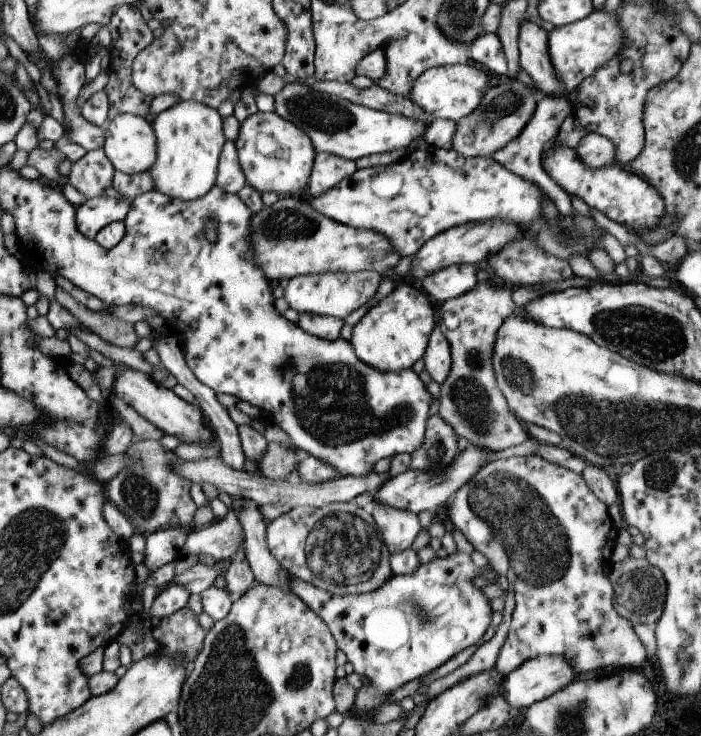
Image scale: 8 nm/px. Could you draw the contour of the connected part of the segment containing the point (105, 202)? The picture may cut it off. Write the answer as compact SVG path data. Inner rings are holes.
M106 195L87 199L76 208L75 222L77 230L88 239L94 239L100 230L112 222L124 221L130 209L122 198L115 200Z

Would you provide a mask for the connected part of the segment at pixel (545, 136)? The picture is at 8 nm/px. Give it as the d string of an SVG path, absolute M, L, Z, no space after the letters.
M542 96L539 99L536 112L532 115L532 118L528 121L524 130L516 137L504 146L500 148L491 158L494 162L498 162L504 168L507 168L512 174L524 178L524 180L537 183L537 185L549 195L549 198L554 203L554 206L561 212L563 216L574 216L574 207L572 207L572 202L570 202L569 194L560 188L548 176L548 172L544 170L542 166L542 157L545 146L556 138L558 130L560 130L561 124L566 120L567 116L570 116L573 112L571 107L571 97L567 96Z

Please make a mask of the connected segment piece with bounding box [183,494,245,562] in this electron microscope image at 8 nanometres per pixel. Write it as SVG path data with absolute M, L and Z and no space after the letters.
M220 494L217 497L227 507L226 516L216 519L205 527L189 529L183 553L210 554L217 562L232 558L240 548L244 548L244 530L233 510L233 499L230 495Z

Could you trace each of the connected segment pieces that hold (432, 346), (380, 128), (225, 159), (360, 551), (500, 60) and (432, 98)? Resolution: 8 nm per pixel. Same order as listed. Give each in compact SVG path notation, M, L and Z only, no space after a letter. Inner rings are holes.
M438 326L435 327L429 337L423 359L425 370L431 380L442 385L451 370L451 349L448 340Z
M297 81L286 84L274 95L274 102L274 113L304 130L317 153L333 154L348 160L356 161L373 153L382 154L398 148L406 150L414 140L424 136L427 128L420 120L355 105L351 100L314 90Z
M226 140L218 162L216 186L230 194L238 194L246 186L247 180L238 160L235 142Z
M357 503L300 506L270 521L266 544L270 554L294 578L328 590L330 594L364 594L380 588L390 576L390 552L376 531L372 514Z
M480 32L478 38L474 38L469 45L471 59L476 64L486 66L488 72L496 76L507 76L508 66L505 52L498 34Z
M467 63L439 66L426 70L424 74L420 74L420 78L416 78L409 99L436 119L458 122L462 118L468 118L478 108L480 100L489 89L488 82L488 75L484 70L469 66Z

